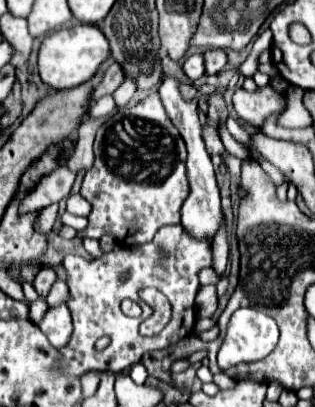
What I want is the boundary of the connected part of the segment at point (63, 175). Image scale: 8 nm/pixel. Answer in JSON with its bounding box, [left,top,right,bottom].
[20,155,76,211]

